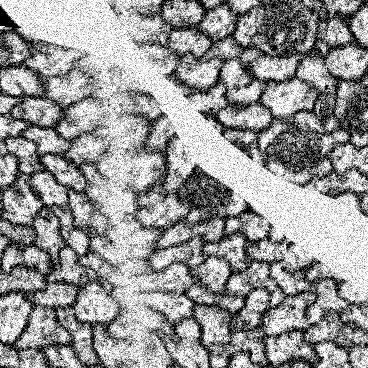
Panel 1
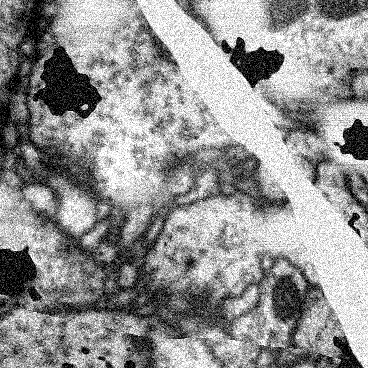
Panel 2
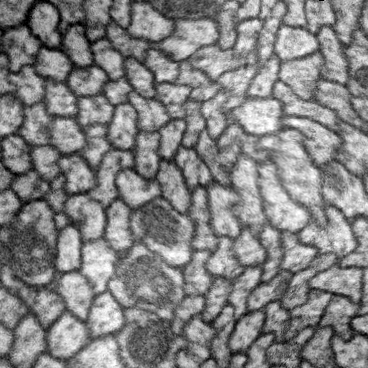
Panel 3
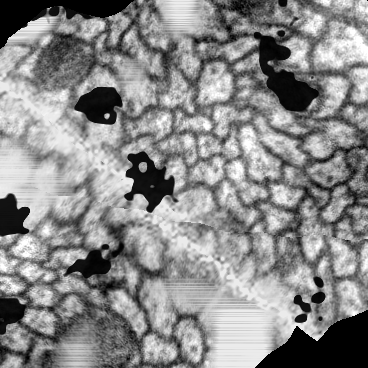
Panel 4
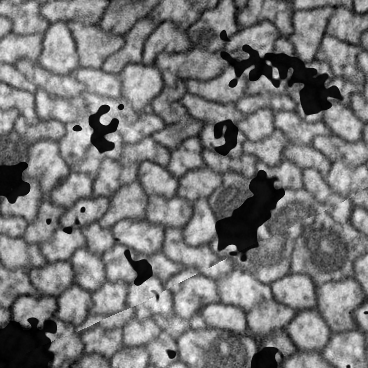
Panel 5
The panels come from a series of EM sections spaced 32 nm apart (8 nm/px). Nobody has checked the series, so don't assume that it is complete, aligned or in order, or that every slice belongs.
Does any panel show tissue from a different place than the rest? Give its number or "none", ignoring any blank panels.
2

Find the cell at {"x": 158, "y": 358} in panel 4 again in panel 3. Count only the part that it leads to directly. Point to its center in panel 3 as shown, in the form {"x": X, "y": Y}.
{"x": 78, "y": 295}

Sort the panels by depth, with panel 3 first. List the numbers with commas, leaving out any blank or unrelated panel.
3, 5, 1, 4

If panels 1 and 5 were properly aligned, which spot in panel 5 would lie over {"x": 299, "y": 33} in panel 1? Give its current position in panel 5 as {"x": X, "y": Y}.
{"x": 241, "y": 356}

